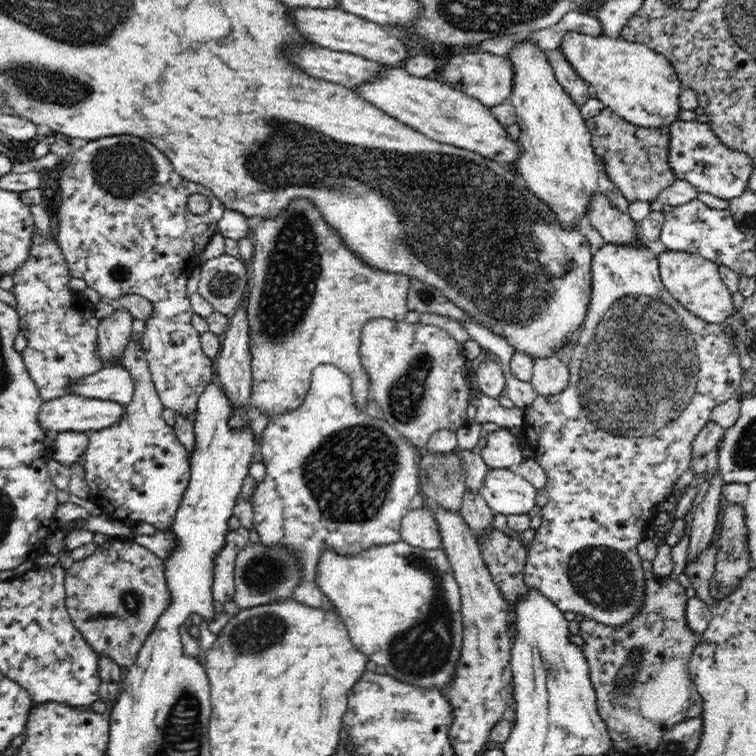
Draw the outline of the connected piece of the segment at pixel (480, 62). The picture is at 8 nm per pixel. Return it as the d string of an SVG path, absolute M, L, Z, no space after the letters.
M479 50L475 53L454 55L439 76L451 88L478 100L488 108L509 102L514 92L514 67L508 57Z

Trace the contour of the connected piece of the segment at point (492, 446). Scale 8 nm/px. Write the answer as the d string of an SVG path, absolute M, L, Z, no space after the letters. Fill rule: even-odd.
M500 427L486 438L480 456L490 469L509 469L518 466L522 458L520 438L512 436L508 429Z

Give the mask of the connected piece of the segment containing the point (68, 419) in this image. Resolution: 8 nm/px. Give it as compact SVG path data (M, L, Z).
M79 394L61 396L44 402L39 421L52 435L66 430L91 432L119 423L125 415L125 405L112 400L85 398Z

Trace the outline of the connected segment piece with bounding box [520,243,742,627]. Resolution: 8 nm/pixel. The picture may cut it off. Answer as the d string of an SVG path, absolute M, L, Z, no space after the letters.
M605 243L593 252L590 272L590 300L578 342L567 358L570 371L569 383L558 394L550 396L538 395L530 406L524 408L524 422L521 429L525 443L532 446L533 458L547 476L545 486L549 494L549 502L541 508L541 525L528 544L528 557L525 565L524 583L528 587L538 589L549 598L560 611L568 616L582 615L599 624L610 627L621 627L634 622L634 618L644 610L646 581L649 574L643 568L643 561L638 555L638 544L643 542L644 533L658 514L659 504L674 494L675 486L688 468L691 468L693 456L693 440L710 421L713 408L721 402L733 400L740 390L742 367L734 342L728 333L723 331L722 324L712 324L687 311L667 290L660 278L658 259L648 247L626 247Z

